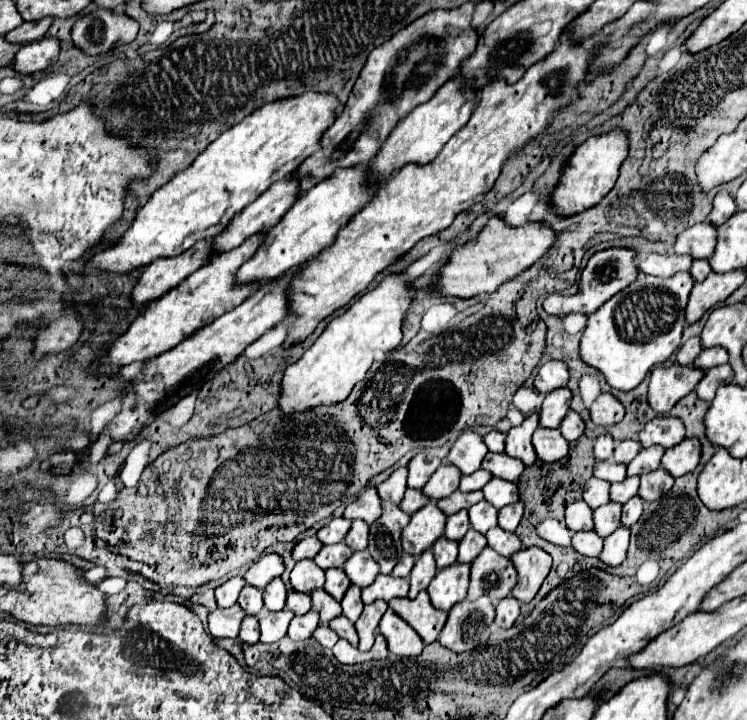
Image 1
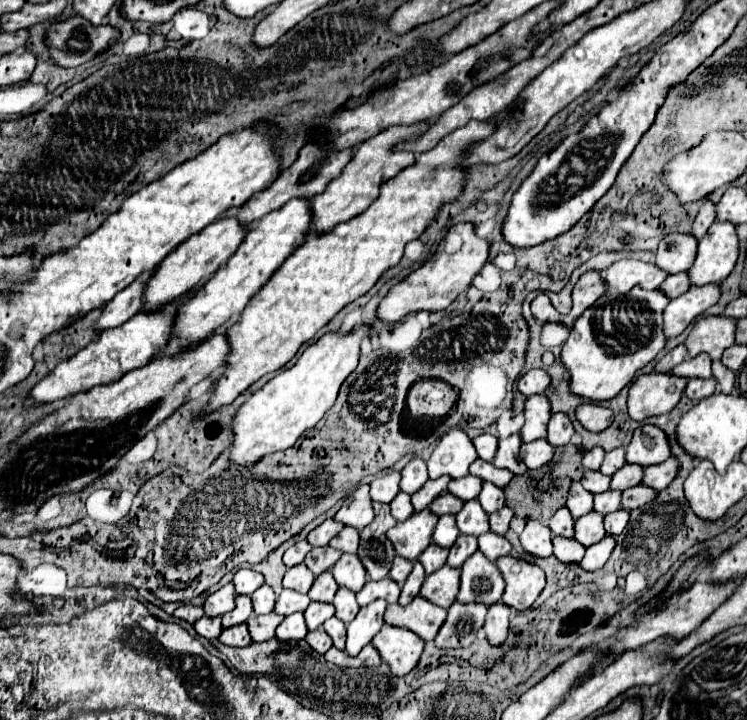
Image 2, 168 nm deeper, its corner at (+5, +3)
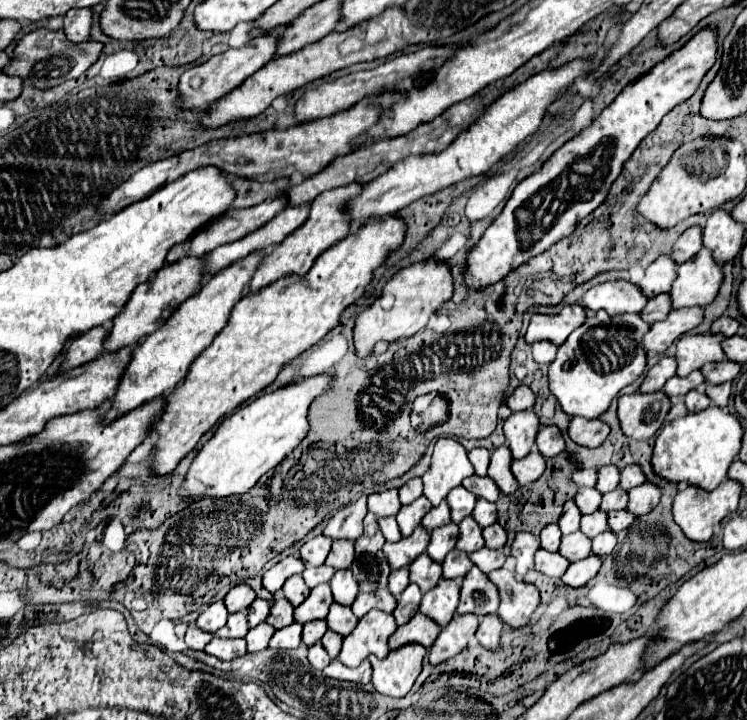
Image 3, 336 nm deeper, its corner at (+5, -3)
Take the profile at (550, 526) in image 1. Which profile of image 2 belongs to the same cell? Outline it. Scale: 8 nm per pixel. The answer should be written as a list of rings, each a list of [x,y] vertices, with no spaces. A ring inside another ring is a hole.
[[[528,521],[524,531],[520,533],[520,543],[524,551],[538,555],[538,557],[548,557],[552,555],[552,531],[548,525],[538,523],[538,521]]]

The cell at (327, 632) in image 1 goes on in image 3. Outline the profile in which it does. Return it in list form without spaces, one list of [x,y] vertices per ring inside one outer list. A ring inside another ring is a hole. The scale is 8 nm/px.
[[[316,643],[316,645],[312,645],[312,647],[308,649],[308,663],[310,663],[314,669],[322,671],[326,665],[330,665],[330,661],[332,661],[332,659],[328,657],[326,649],[322,649],[320,643]]]

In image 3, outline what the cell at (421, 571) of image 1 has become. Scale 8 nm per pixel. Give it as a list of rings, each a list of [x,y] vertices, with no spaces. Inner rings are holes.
[[[414,583],[408,585],[408,589],[398,597],[398,607],[392,613],[396,617],[396,623],[398,625],[406,625],[414,617],[414,613],[418,611],[420,601],[422,601],[420,589]]]

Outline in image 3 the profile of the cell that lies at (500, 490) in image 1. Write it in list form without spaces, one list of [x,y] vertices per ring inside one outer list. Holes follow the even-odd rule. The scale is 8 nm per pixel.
[[[476,501],[476,507],[472,511],[472,519],[484,529],[496,521],[496,505],[490,501]]]

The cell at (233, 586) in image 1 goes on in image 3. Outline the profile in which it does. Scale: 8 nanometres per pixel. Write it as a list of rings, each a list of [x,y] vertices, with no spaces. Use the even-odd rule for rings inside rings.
[[[216,601],[216,603],[208,605],[204,613],[200,613],[200,617],[196,619],[196,627],[206,633],[214,633],[222,625],[226,625],[226,619],[228,619],[228,611],[226,611],[224,603]]]

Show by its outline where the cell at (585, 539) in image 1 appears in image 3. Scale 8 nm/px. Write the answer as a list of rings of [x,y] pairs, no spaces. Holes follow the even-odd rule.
[[[538,549],[534,555],[534,569],[548,577],[562,577],[566,567],[568,561],[562,559],[560,553],[546,553],[544,549]]]

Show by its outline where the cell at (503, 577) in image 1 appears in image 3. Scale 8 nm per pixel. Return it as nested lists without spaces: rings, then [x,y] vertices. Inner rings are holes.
[[[472,567],[462,581],[460,605],[456,613],[458,615],[474,613],[478,617],[484,617],[496,613],[496,609],[498,609],[498,589],[490,585],[488,577],[478,567]]]

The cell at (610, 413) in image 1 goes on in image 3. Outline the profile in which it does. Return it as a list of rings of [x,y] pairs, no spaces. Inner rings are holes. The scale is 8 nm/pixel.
[[[574,417],[568,425],[568,437],[582,447],[600,447],[610,433],[610,427],[602,423],[600,419],[584,419],[584,417]]]

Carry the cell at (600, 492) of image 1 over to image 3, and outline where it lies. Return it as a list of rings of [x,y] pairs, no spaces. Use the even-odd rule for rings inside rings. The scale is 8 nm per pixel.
[[[566,501],[564,513],[562,513],[558,525],[560,525],[562,535],[568,535],[568,533],[578,531],[578,527],[580,527],[580,513],[578,513],[578,507],[574,505],[574,501]]]

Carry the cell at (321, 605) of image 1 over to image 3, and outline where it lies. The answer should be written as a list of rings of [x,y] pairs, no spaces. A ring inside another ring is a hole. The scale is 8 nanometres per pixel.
[[[310,621],[310,623],[304,625],[302,643],[310,647],[310,645],[314,645],[316,641],[320,641],[324,633],[326,633],[326,621]]]

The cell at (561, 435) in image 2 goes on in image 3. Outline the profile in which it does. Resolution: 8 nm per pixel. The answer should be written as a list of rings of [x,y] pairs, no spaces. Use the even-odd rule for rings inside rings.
[[[550,425],[550,427],[542,427],[538,437],[536,437],[536,447],[542,453],[542,457],[554,457],[558,453],[564,451],[564,439],[558,427]]]

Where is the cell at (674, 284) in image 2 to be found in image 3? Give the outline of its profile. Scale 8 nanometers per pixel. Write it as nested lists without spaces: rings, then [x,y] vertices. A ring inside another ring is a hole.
[[[664,293],[664,295],[652,297],[646,303],[646,307],[640,311],[640,317],[646,323],[656,323],[656,321],[662,321],[662,317],[666,317],[668,313],[670,313],[670,297]]]

